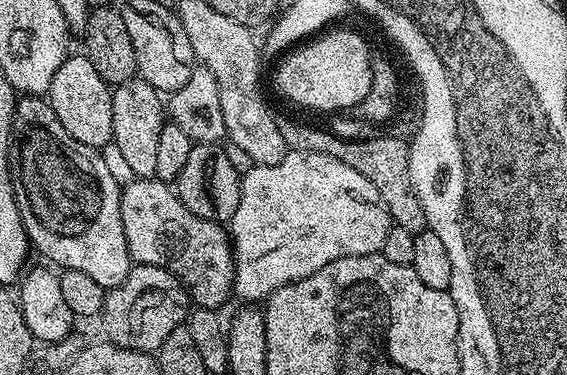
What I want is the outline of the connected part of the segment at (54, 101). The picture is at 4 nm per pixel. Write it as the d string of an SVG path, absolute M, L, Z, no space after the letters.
M70 54L65 57L63 66L55 70L51 78L51 86L47 93L49 104L55 110L55 118L75 138L75 142L83 142L83 146L91 146L98 150L113 142L113 127L111 126L111 85L99 78L99 70L91 66L88 56Z

